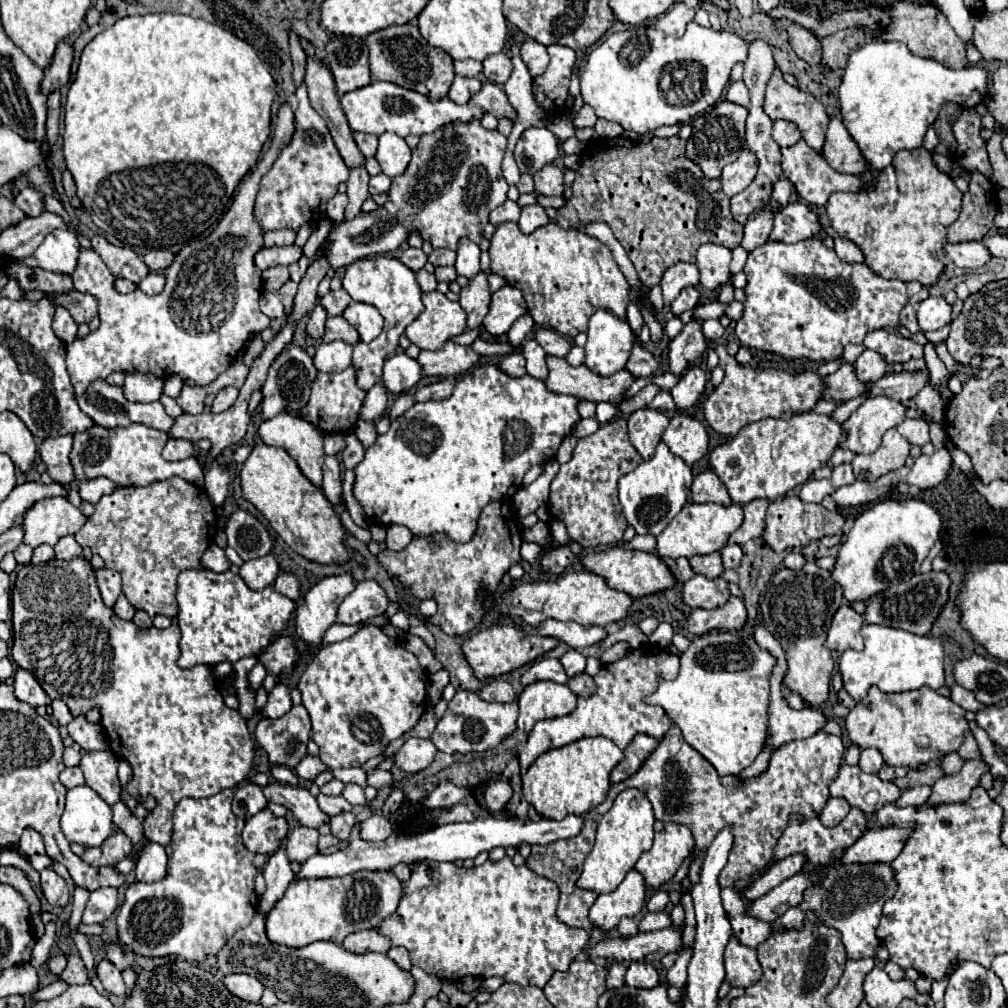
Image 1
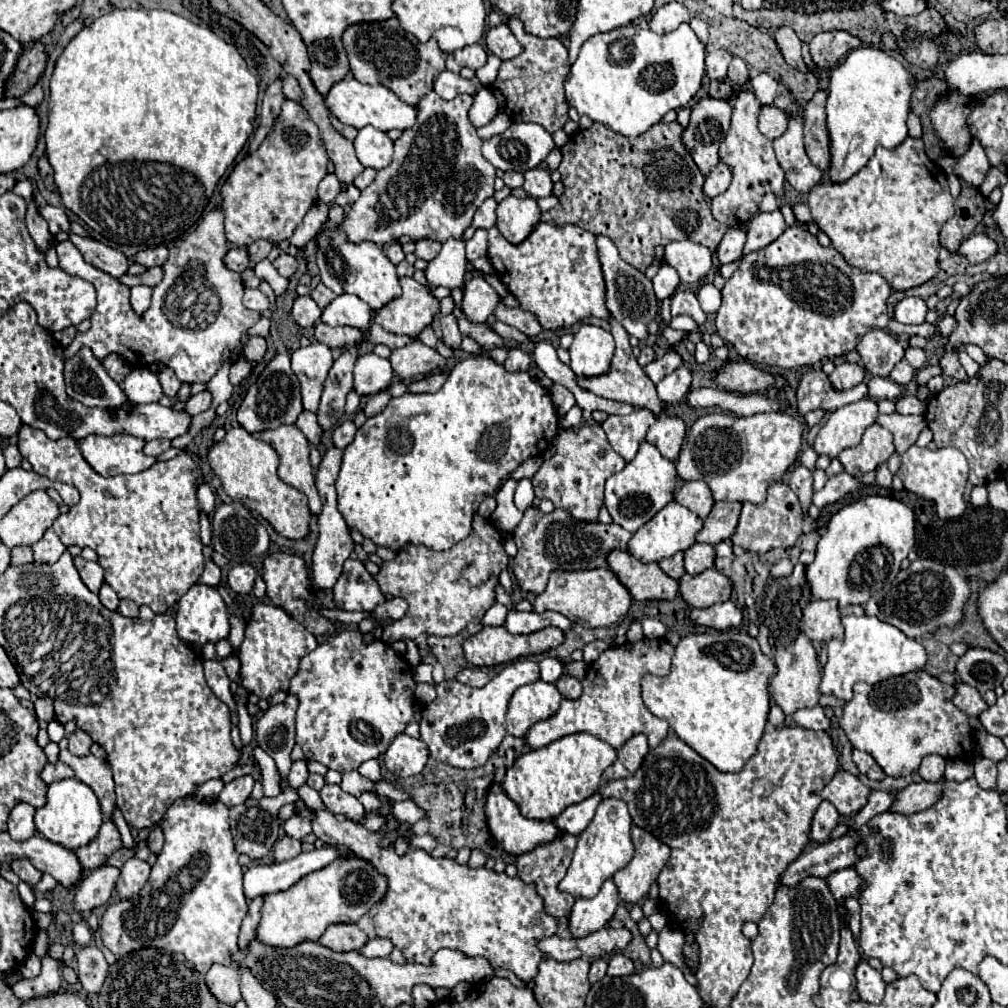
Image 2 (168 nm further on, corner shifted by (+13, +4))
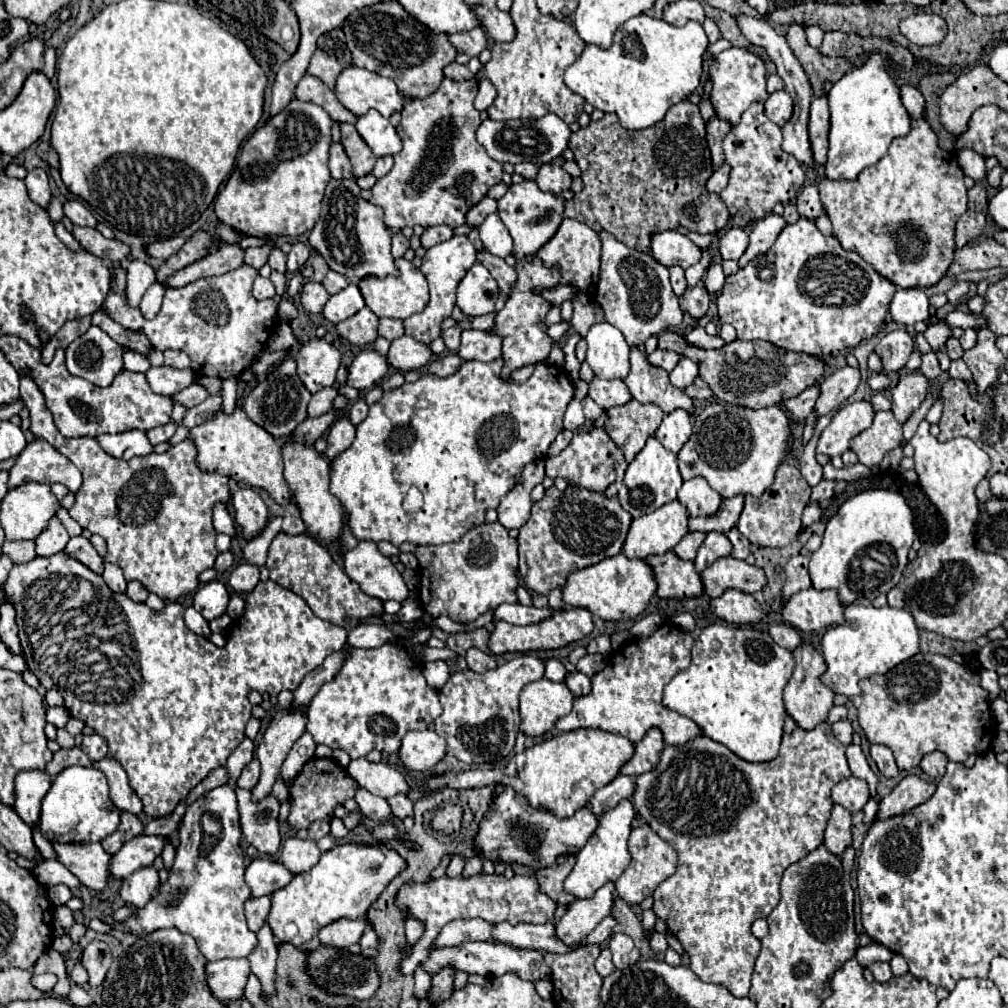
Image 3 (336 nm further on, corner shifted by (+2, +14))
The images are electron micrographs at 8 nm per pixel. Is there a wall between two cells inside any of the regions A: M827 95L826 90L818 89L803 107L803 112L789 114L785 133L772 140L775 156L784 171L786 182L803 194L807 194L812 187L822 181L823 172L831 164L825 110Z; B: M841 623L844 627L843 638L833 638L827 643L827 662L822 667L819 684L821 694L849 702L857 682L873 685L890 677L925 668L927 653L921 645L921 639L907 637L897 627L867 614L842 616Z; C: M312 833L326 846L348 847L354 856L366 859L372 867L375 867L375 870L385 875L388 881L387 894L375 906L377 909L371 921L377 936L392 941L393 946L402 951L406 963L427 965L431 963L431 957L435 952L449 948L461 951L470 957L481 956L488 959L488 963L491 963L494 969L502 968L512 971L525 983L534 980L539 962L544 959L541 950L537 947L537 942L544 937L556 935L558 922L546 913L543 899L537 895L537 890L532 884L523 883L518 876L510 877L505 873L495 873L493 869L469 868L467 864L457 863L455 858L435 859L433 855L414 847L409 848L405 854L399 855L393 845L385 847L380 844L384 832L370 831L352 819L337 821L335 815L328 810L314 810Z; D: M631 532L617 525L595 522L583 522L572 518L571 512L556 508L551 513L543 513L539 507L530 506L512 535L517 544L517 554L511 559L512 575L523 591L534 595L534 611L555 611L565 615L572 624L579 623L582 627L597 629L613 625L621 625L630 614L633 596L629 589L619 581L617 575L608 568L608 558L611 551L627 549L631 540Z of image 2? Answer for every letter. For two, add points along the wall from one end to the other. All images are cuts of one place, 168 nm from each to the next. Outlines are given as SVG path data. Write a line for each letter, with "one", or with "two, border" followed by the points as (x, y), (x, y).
A: two, border (803, 112), (802, 135), (804, 150), (808, 158), (822, 172)
B: one
C: one
D: two, border (607, 566), (568, 571), (555, 570), (548, 577), (545, 588), (534, 596)

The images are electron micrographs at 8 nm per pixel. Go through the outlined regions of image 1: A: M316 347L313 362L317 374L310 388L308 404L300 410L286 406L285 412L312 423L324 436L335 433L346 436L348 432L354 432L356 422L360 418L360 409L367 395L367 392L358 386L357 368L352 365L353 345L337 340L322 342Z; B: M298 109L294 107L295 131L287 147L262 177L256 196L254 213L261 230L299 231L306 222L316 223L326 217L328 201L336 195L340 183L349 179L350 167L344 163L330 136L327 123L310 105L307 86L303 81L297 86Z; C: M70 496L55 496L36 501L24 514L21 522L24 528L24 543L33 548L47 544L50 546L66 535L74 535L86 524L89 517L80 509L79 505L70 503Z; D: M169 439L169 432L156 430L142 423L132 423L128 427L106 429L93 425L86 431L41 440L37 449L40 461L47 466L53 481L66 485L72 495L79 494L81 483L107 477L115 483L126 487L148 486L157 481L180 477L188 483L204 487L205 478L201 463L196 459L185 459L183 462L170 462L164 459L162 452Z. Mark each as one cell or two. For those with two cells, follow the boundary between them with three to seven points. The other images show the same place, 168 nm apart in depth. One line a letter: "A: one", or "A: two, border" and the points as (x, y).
A: two, border (351, 364), (338, 371), (317, 371)
B: one
C: one
D: two, border (71, 436), (72, 444), (68, 460), (73, 471), (73, 478), (67, 485)

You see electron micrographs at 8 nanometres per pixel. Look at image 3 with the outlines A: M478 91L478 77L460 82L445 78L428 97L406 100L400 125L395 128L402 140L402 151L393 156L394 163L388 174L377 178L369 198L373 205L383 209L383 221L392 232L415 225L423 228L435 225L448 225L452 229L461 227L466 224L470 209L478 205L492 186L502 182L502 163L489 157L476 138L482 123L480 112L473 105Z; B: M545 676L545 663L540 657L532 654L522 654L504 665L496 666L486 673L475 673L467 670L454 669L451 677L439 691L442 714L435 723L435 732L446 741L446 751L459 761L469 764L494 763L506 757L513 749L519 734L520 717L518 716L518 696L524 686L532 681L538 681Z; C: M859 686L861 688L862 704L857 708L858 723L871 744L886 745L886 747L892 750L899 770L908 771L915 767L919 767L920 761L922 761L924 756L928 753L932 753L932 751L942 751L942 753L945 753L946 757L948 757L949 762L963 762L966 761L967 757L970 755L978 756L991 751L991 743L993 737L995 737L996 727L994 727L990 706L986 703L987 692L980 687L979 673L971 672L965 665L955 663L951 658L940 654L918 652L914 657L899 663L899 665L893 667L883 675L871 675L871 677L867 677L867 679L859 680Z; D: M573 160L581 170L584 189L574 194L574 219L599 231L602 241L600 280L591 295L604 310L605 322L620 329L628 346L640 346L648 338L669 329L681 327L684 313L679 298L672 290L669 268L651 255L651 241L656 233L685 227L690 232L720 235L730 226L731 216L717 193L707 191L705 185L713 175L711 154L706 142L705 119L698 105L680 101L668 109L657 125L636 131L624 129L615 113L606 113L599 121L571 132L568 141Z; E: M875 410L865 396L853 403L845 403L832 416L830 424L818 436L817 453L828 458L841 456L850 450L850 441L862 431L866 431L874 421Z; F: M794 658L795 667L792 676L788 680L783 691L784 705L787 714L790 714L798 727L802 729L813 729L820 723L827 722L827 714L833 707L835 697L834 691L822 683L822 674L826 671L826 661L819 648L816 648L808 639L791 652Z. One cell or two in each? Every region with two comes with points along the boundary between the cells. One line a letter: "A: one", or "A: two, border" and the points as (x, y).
A: one
B: one
C: one
D: two, border (599, 232), (601, 230), (611, 232), (631, 248), (650, 254)
E: one
F: one

